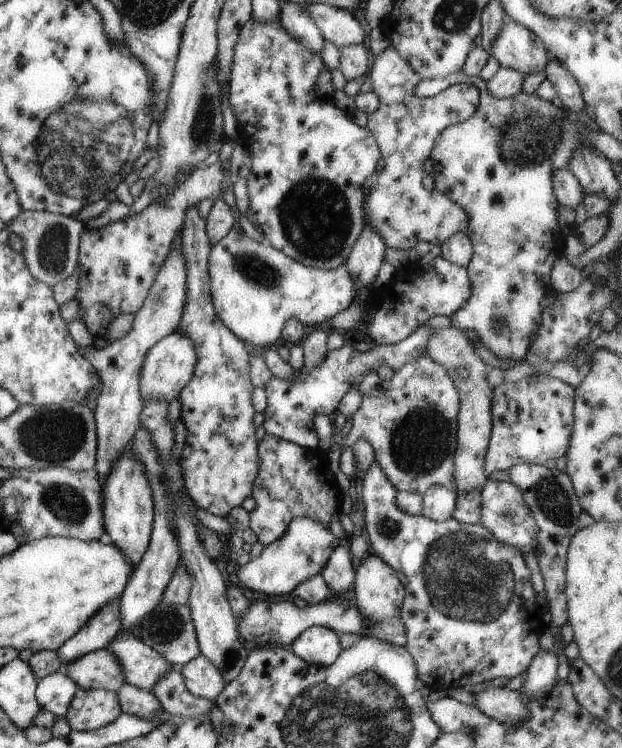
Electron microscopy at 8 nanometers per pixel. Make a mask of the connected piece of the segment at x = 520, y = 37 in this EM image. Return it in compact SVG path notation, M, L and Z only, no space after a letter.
M511 19L504 20L488 49L488 56L500 66L517 70L525 77L543 71L546 54L541 40Z

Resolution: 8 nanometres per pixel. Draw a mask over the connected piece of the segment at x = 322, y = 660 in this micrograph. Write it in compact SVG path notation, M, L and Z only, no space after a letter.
M308 627L291 642L291 653L307 665L333 665L341 652L339 634L326 627Z

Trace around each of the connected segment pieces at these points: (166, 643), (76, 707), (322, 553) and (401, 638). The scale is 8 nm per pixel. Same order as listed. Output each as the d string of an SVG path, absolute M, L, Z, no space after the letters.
M161 600L156 608L141 620L141 625L137 628L137 636L141 636L143 644L159 652L173 666L183 666L200 654L195 628L186 605L167 605Z
M78 689L65 715L72 731L95 731L120 716L120 703L115 692L104 689Z
M310 519L293 520L281 538L263 547L257 558L251 558L247 564L237 568L233 581L237 588L257 592L267 598L285 596L301 582L320 574L337 546L338 541L328 528L321 527L321 524Z
M376 555L369 556L354 570L354 582L350 599L362 617L366 636L394 646L406 644L405 629L400 620L400 609L404 598L404 588L397 579L397 574Z

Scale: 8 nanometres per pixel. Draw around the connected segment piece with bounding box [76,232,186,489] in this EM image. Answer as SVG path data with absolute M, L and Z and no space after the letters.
M177 232L173 240L174 247L167 252L164 264L161 264L153 280L152 287L160 290L158 302L153 304L148 298L144 300L143 305L133 315L130 332L121 339L93 349L89 348L89 344L76 345L78 353L91 364L101 384L101 392L95 400L97 406L92 412L96 427L94 470L98 473L101 489L110 466L140 428L138 417L144 402L138 385L146 353L161 338L173 333L181 319L186 292L186 261L182 254L180 238L181 234Z

